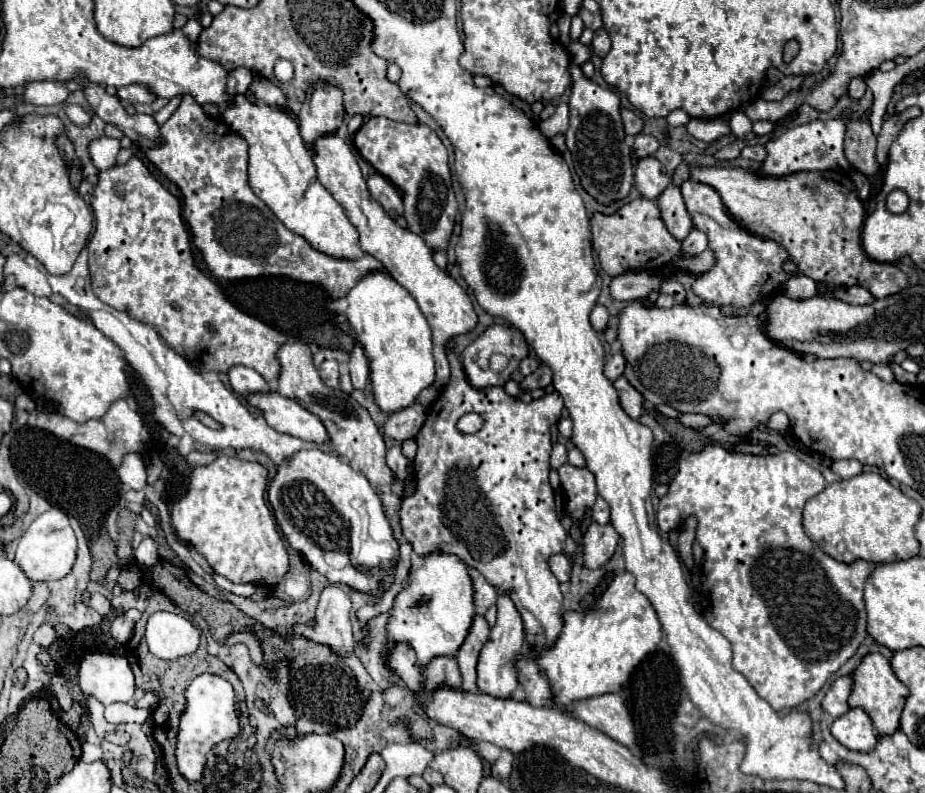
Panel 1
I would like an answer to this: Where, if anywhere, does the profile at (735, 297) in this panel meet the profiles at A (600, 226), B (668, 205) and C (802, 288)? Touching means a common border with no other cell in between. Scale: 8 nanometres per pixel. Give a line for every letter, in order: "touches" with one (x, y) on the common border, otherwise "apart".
A: touches (712, 265)
B: touches (686, 207)
C: touches (783, 282)

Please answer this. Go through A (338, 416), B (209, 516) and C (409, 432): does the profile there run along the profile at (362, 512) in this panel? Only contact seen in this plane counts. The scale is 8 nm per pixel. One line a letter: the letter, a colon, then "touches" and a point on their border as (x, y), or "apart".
A: touches (373, 487)
B: touches (273, 512)
C: apart

